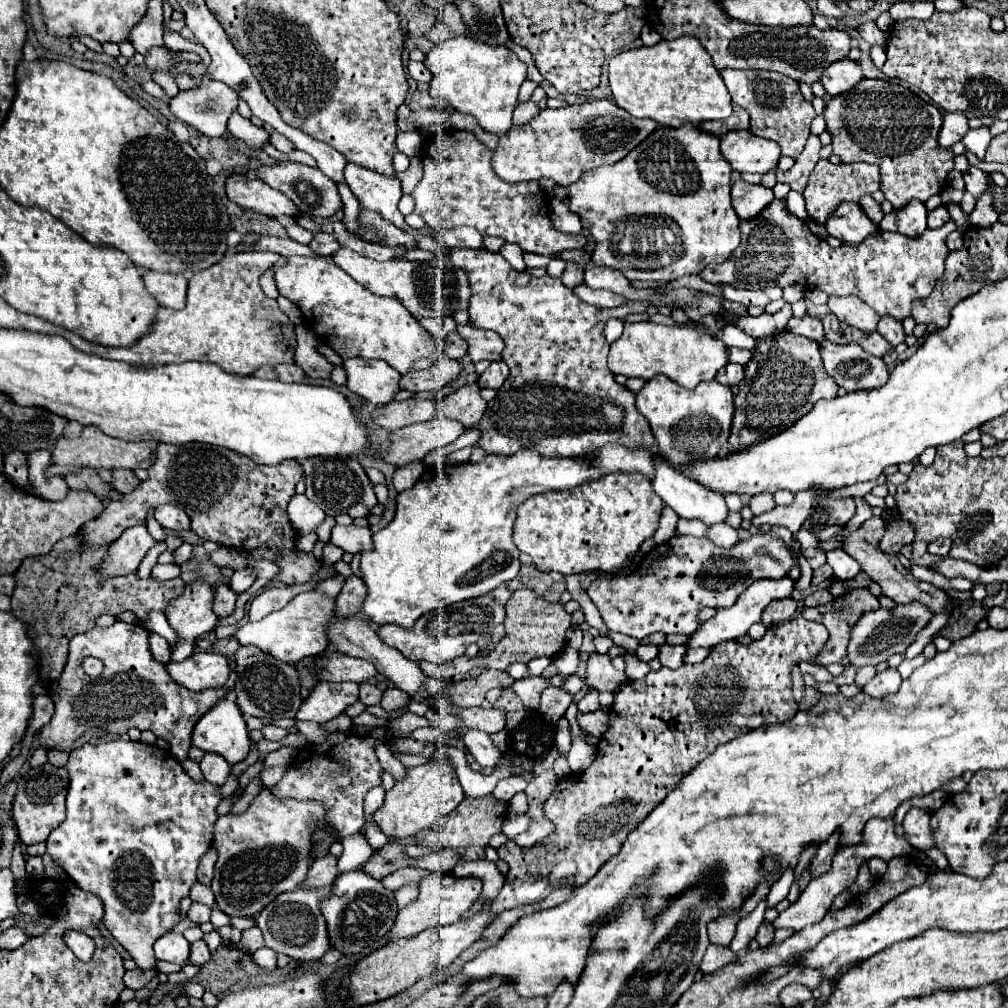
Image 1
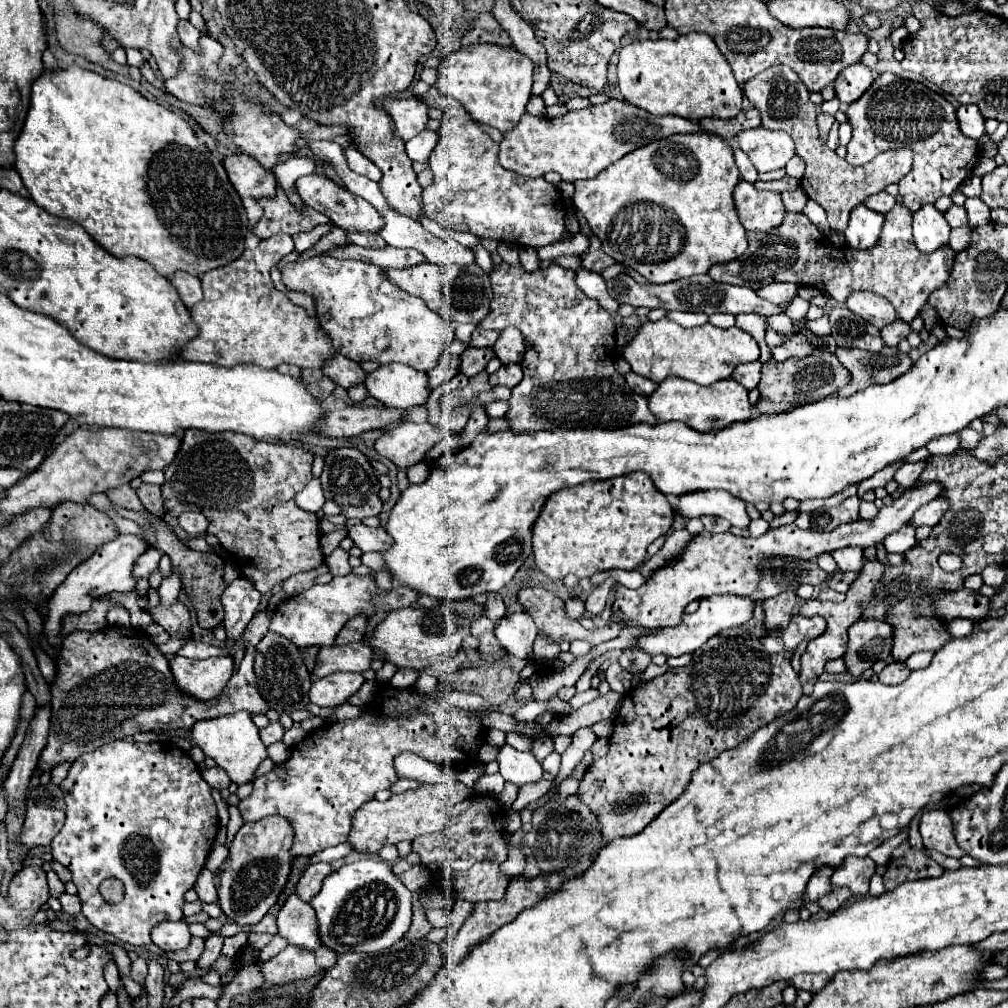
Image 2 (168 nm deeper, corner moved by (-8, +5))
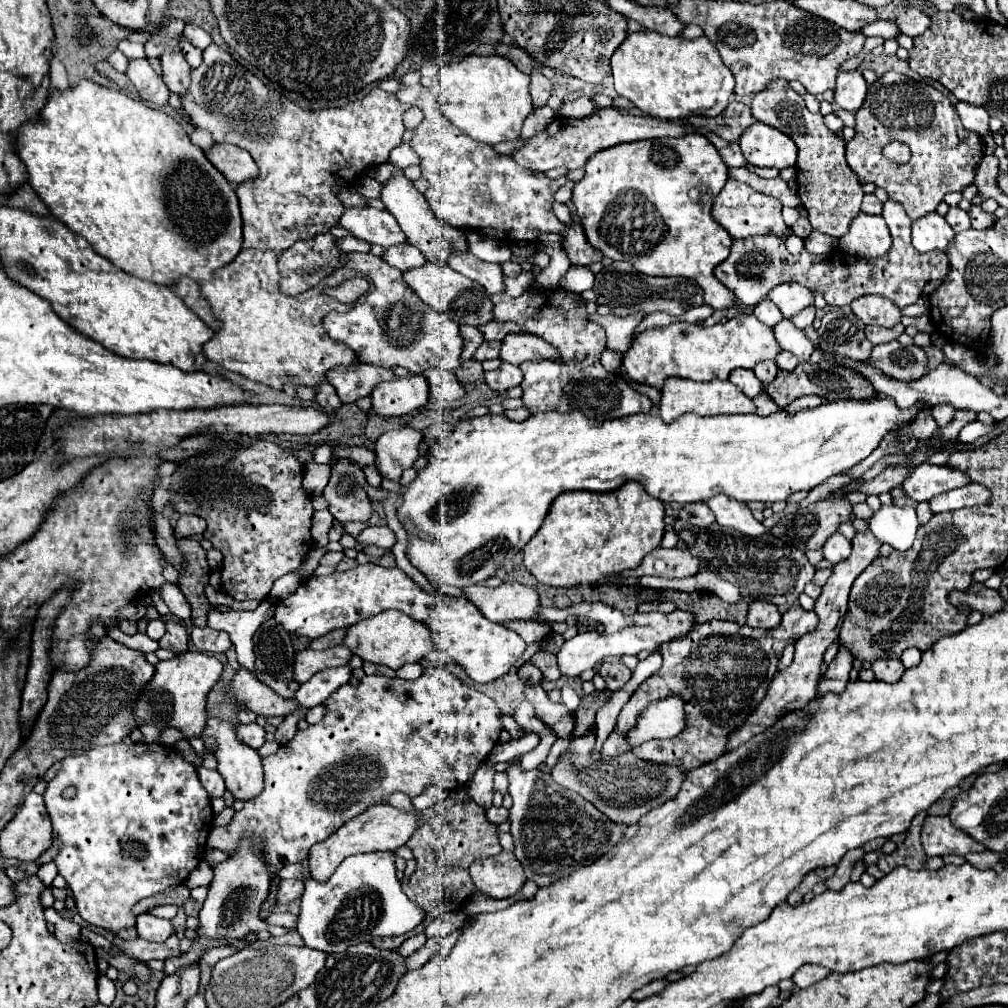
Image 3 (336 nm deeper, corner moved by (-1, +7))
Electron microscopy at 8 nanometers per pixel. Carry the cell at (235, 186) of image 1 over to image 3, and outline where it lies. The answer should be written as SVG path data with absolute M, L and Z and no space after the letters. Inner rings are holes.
M214 143L212 147L204 149L206 157L212 161L212 165L222 171L222 175L228 179L230 185L238 185L246 179L258 177L258 167L248 151L230 145L230 143Z

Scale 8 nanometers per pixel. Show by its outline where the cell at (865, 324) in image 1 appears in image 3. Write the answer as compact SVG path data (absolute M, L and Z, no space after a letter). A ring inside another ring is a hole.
M880 295L860 297L850 307L852 307L854 315L858 315L866 325L894 327L902 319L900 307L894 305L894 303L890 303L886 297L880 297Z

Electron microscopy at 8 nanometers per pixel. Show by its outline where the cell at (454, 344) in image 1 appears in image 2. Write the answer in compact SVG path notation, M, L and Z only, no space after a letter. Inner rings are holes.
M477 327L471 335L469 345L471 347L491 347L497 341L497 335L499 335L499 331L487 331L487 329Z

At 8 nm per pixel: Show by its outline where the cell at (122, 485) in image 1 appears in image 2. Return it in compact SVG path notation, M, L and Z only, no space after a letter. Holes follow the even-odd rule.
M141 483L141 487L137 489L137 497L141 499L141 503L147 511L153 511L155 515L163 517L163 503L161 503L161 487L159 485Z

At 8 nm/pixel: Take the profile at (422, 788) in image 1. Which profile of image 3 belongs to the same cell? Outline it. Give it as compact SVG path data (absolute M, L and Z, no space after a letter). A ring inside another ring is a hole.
M388 803L368 807L366 813L346 821L326 841L320 841L310 849L308 863L310 863L312 879L328 881L330 875L334 873L334 869L350 855L372 853L372 851L392 851L392 849L402 847L412 837L412 833L418 829L418 823L420 823L420 817L416 815L416 811L400 811Z

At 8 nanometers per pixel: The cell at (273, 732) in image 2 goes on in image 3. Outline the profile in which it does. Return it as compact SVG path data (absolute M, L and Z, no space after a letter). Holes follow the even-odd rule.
M248 723L248 725L238 725L236 729L238 733L238 739L244 743L244 745L250 745L252 749L260 749L264 745L264 729L258 725L258 723Z

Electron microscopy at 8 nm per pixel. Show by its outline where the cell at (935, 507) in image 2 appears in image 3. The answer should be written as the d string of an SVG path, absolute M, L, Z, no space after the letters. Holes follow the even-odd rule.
M970 483L966 487L942 493L938 497L932 497L930 499L930 509L932 509L932 513L940 513L940 511L962 509L962 507L984 505L986 501L990 501L990 491L986 489L986 485Z

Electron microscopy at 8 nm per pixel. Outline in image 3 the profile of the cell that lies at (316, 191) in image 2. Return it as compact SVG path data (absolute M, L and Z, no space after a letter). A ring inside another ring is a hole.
M374 207L346 209L340 219L340 227L352 231L352 235L358 239L382 247L394 247L406 243L406 235L402 233L402 229L398 229L398 221L394 221L394 215Z

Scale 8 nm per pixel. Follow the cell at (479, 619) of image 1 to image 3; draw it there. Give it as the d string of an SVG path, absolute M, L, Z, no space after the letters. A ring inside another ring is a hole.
M384 611L380 615L374 615L370 619L364 619L356 625L348 627L346 635L344 635L344 645L354 655L358 655L362 661L386 665L394 671L406 663L418 663L428 651L434 649L428 627L400 611Z

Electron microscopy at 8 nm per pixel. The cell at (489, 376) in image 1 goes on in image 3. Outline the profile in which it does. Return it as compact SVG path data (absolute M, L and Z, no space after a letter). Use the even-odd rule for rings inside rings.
M502 363L496 371L486 373L486 383L498 393L506 393L508 389L522 383L522 371L520 371L520 367L514 367L510 363Z

